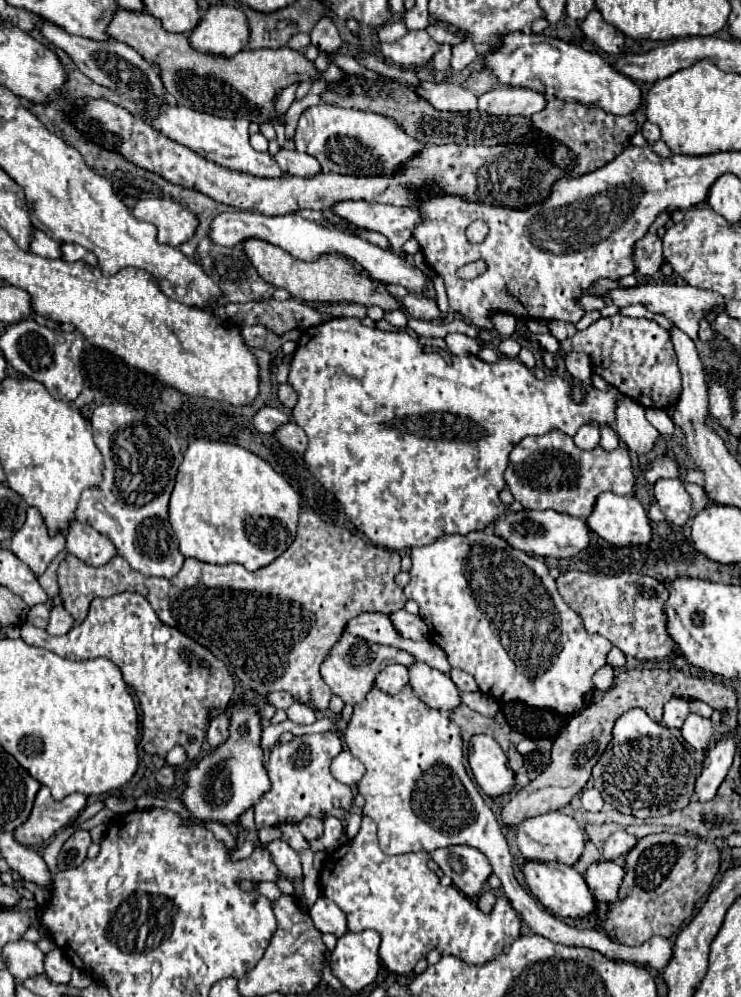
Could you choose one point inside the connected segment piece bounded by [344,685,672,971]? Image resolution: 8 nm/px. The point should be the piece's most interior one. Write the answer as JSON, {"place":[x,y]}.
{"place":[416,788]}

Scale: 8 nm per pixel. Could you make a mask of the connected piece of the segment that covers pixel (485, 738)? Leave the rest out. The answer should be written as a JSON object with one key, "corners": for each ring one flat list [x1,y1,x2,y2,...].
{"corners":[[476,735,470,741,468,763,478,785,488,797,500,797,516,787,516,775,508,765,506,753,490,735]]}

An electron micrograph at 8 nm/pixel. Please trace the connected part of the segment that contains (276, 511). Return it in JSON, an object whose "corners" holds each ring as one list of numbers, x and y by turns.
{"corners":[[196,439,184,451,184,461,176,475,176,485,170,497,170,525,178,537,180,553,198,561,226,565,240,563,248,571,270,565,280,557,296,537,300,513,300,495,290,483,258,455,230,443]]}

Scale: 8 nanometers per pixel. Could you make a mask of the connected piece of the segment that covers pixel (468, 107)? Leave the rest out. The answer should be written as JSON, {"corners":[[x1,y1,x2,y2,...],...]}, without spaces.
{"corners":[[422,81,420,87,416,89,420,97,430,101,432,107,440,111,474,111,476,109,476,95,464,89,462,85,454,83,432,83,432,81]]}

